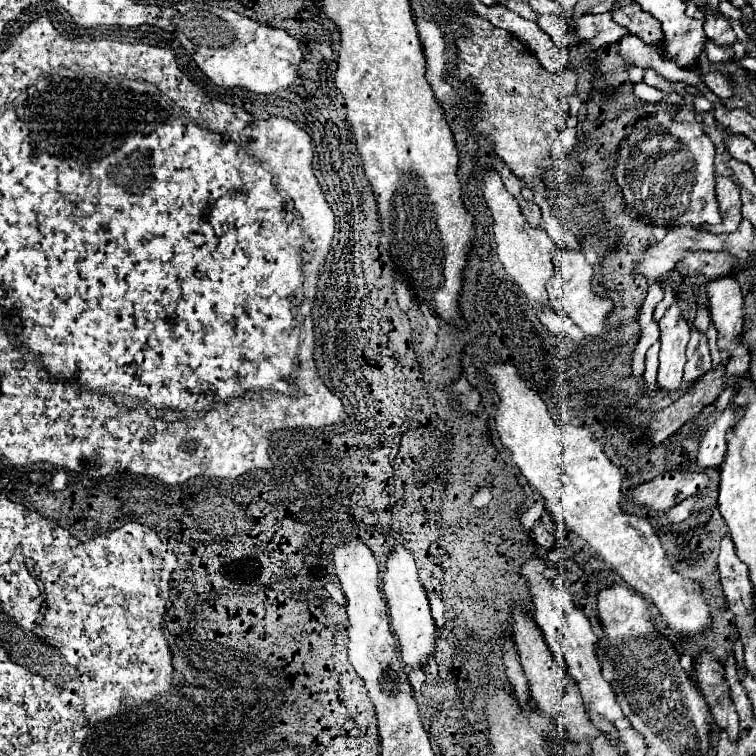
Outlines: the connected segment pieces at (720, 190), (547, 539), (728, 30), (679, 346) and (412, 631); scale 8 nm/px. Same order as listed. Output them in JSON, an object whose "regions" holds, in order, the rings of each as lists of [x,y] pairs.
{"regions":[[[[717,176],[717,202],[721,208],[723,222],[719,226],[707,226],[699,230],[707,230],[713,234],[729,234],[735,232],[739,222],[741,222],[741,198],[739,198],[739,188],[731,178]]],[[[539,520],[535,526],[533,526],[533,540],[535,540],[535,544],[537,546],[541,546],[541,548],[545,548],[545,550],[551,550],[551,546],[553,546],[553,536],[547,532],[547,528],[545,528],[545,524]]],[[[707,14],[705,22],[705,34],[709,40],[713,40],[717,46],[733,46],[735,44],[735,32],[729,24],[729,20]]],[[[695,290],[691,294],[683,294],[673,306],[667,310],[663,320],[659,322],[661,328],[661,352],[659,352],[659,374],[657,384],[667,394],[677,392],[683,380],[683,366],[687,362],[685,348],[689,342],[689,324],[681,316],[685,308],[689,308],[695,300]]],[[[395,546],[391,554],[385,560],[385,572],[383,572],[383,592],[387,600],[387,612],[391,618],[391,630],[399,642],[401,660],[407,666],[421,668],[425,664],[425,658],[433,654],[435,650],[435,622],[431,618],[431,608],[427,600],[427,592],[417,576],[417,566],[411,556],[411,552],[403,546]]]]}

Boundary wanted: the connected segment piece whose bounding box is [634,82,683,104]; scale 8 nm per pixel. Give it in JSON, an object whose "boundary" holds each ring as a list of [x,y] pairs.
{"boundary":[[[644,82],[637,83],[634,85],[634,94],[641,100],[647,102],[673,102],[676,104],[683,103],[683,97],[679,96],[675,92],[666,93],[661,90],[657,90],[651,86],[647,86]]]}

